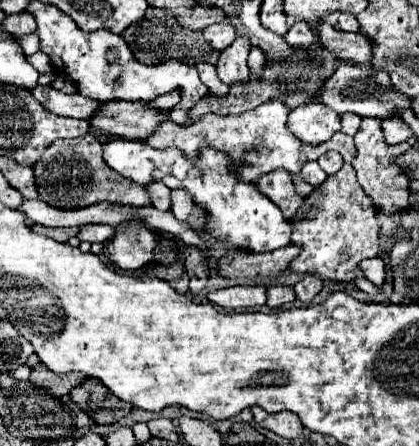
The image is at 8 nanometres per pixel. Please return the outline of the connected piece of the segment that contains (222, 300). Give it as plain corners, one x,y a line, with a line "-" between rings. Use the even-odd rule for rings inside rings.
234,286
222,288
208,294
208,300
224,310
240,310
254,308
266,304
266,288
264,286

